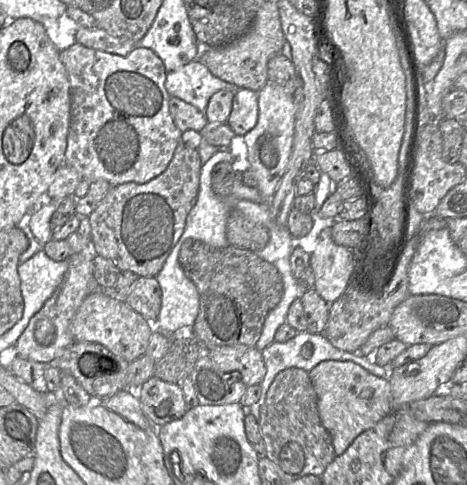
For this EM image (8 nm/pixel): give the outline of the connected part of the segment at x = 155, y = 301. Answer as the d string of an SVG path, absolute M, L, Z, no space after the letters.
M138 277L123 299L130 308L149 322L157 320L161 309L162 292L155 277Z

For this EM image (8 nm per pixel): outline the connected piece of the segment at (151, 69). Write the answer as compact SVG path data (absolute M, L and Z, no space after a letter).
M77 42L66 50L60 52L60 60L67 72L70 84L70 123L64 164L75 169L82 176L83 180L88 180L89 182L106 180L112 184L112 186L128 182L146 183L164 172L173 157L176 147L181 142L182 132L175 125L170 115L170 95L165 89L167 71L162 60L148 48L137 46L128 55L119 56L87 48Z

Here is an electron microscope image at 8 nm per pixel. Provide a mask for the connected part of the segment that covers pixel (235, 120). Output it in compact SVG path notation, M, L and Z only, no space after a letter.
M239 88L234 93L227 124L236 135L243 136L256 125L258 110L258 92Z

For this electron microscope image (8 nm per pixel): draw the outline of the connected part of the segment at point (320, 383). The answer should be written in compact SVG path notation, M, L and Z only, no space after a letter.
M325 360L308 374L317 396L321 423L332 438L336 456L342 455L358 435L392 412L388 378L377 377L352 361Z

